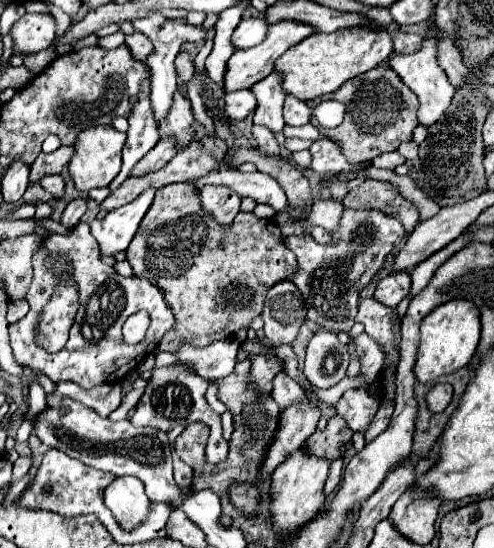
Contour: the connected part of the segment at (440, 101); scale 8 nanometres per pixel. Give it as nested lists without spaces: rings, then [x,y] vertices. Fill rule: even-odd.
[[[425,38],[421,48],[413,54],[401,54],[401,52],[393,52],[389,58],[389,66],[401,76],[401,80],[417,94],[419,98],[419,124],[423,126],[431,126],[433,122],[437,122],[443,112],[449,108],[451,98],[453,98],[453,84],[449,82],[449,78],[443,74],[439,62],[437,62],[437,38]]]

